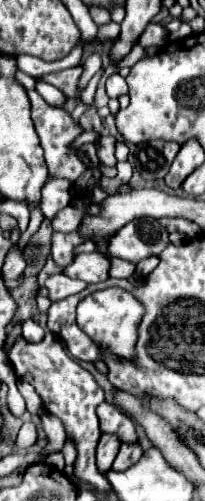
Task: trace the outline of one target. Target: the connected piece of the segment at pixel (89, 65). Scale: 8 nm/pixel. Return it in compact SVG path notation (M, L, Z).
M92 49L92 53L88 55L88 59L84 61L84 73L80 77L80 83L82 83L82 89L88 85L88 81L92 79L92 75L102 67L102 57L96 49Z

